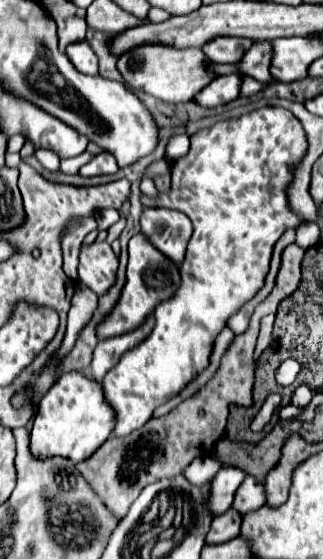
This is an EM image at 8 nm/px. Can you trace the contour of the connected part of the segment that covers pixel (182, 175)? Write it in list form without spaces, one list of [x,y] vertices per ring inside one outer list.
[[[263,107],[263,109],[255,109],[251,113],[245,113],[241,117],[235,117],[235,119],[225,119],[225,121],[217,121],[215,125],[207,127],[207,129],[201,129],[197,131],[195,135],[191,135],[191,149],[185,157],[179,157],[171,163],[171,189],[169,193],[157,193],[155,197],[147,197],[141,193],[141,203],[143,207],[167,207],[167,209],[177,209],[177,211],[183,211],[191,223],[193,223],[193,235],[189,239],[189,245],[187,245],[187,253],[185,253],[185,261],[181,265],[181,285],[179,289],[175,291],[175,295],[163,303],[157,305],[155,309],[155,327],[151,331],[151,335],[139,343],[137,347],[133,347],[131,351],[127,351],[121,361],[105,375],[103,379],[103,391],[105,391],[105,397],[107,401],[111,403],[111,407],[115,409],[117,413],[117,425],[115,425],[115,435],[117,437],[125,437],[127,433],[139,429],[145,425],[145,421],[151,417],[151,413],[163,405],[167,399],[175,397],[191,379],[195,379],[207,365],[209,365],[209,357],[211,357],[211,351],[213,351],[213,343],[217,339],[217,335],[223,331],[223,327],[227,325],[227,319],[231,315],[235,315],[249,299],[253,299],[257,295],[257,291],[263,287],[265,283],[265,277],[269,273],[269,263],[271,263],[271,253],[273,253],[273,247],[277,243],[277,239],[287,231],[287,229],[297,229],[301,223],[307,223],[305,217],[301,217],[299,213],[295,213],[291,207],[289,207],[289,201],[287,201],[287,187],[291,185],[293,181],[293,171],[295,167],[299,165],[299,161],[305,157],[307,153],[307,137],[305,137],[305,131],[303,131],[303,125],[299,123],[299,119],[283,109],[283,107]]]

